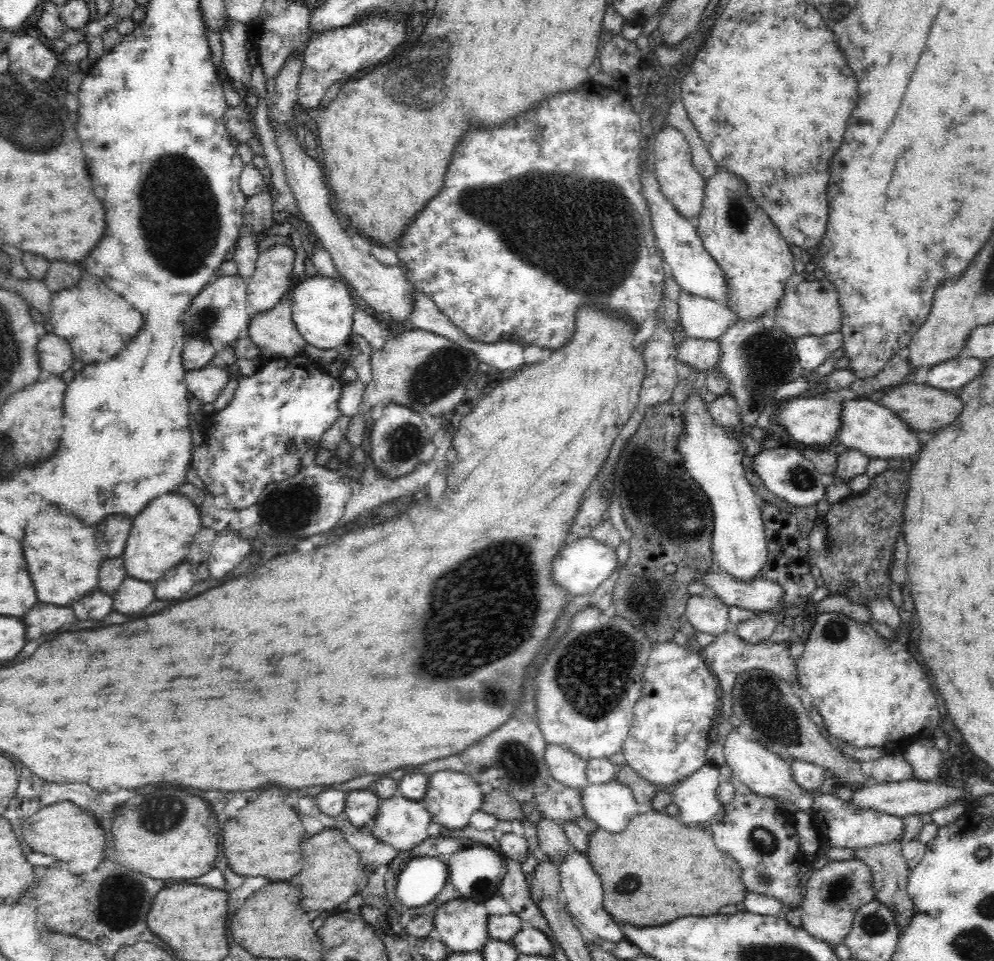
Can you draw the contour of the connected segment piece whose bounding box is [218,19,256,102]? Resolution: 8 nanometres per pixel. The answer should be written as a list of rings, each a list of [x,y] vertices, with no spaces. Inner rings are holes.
[[[228,19],[218,31],[220,46],[222,47],[223,69],[230,80],[240,86],[250,101],[255,101],[255,90],[249,84],[253,54],[247,52],[244,42],[249,40],[247,25],[234,19]]]

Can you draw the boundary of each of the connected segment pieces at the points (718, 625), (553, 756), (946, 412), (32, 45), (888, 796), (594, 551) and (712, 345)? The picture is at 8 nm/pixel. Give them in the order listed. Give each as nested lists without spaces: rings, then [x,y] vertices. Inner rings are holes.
[[[702,593],[687,599],[685,613],[694,630],[717,635],[728,625],[728,608],[711,593]]]
[[[545,743],[543,757],[550,776],[558,782],[579,789],[588,784],[585,775],[586,760],[568,747]]]
[[[911,380],[898,384],[893,389],[888,388],[888,391],[882,393],[877,403],[893,412],[894,416],[897,416],[908,428],[920,432],[934,432],[950,424],[962,410],[962,404],[950,391],[930,388],[923,383],[913,383]]]
[[[26,33],[14,36],[7,46],[10,68],[28,72],[36,83],[52,76],[59,59],[53,58],[51,53],[52,50]]]
[[[919,779],[901,780],[898,782],[876,783],[871,782],[865,786],[853,787],[852,795],[846,804],[856,810],[873,810],[874,812],[883,812],[890,816],[898,816],[902,818],[907,814],[924,814],[924,812],[932,812],[936,807],[945,805],[954,797],[962,799],[964,793],[962,788],[948,788],[948,786],[936,786],[936,784],[926,784],[926,781]]]
[[[590,536],[562,546],[551,564],[551,578],[566,597],[574,599],[594,592],[615,571],[616,563],[614,550]]]
[[[686,337],[683,345],[677,350],[678,362],[683,362],[694,370],[704,373],[709,368],[716,367],[720,362],[721,350],[717,340],[696,340]]]

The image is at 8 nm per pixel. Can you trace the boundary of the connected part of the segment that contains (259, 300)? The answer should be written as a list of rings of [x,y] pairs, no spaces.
[[[273,244],[259,252],[255,272],[246,280],[250,316],[270,310],[297,283],[294,255],[287,244]]]

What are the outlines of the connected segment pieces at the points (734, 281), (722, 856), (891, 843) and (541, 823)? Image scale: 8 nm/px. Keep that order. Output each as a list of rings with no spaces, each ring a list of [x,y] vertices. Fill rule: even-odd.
[[[717,165],[706,180],[698,216],[698,234],[706,250],[718,261],[730,287],[730,298],[725,304],[734,309],[738,319],[771,315],[784,293],[784,285],[797,269],[792,263],[788,241],[766,210],[752,199],[746,182],[740,176],[734,176],[734,172]]]
[[[648,809],[645,813],[636,815],[622,832],[609,833],[602,827],[598,827],[594,832],[589,832],[587,836],[587,854],[589,863],[600,877],[600,882],[604,891],[602,908],[609,914],[609,917],[618,925],[629,924],[634,928],[653,927],[654,925],[668,924],[670,920],[682,918],[682,916],[714,916],[722,906],[727,904],[737,904],[744,898],[747,891],[741,877],[741,868],[734,862],[734,859],[727,852],[718,852],[714,846],[711,829],[703,826],[684,826],[674,817],[665,812]]]
[[[889,840],[885,843],[872,846],[853,848],[854,856],[870,869],[873,876],[872,882],[875,899],[880,901],[881,904],[884,904],[888,909],[892,909],[894,917],[896,917],[896,923],[898,923],[899,933],[906,926],[907,920],[911,917],[911,910],[913,909],[912,901],[907,893],[910,870],[904,855],[902,855],[901,845],[899,840]]]
[[[540,817],[536,825],[536,838],[536,858],[552,859],[559,864],[569,847],[563,826],[554,819]]]

